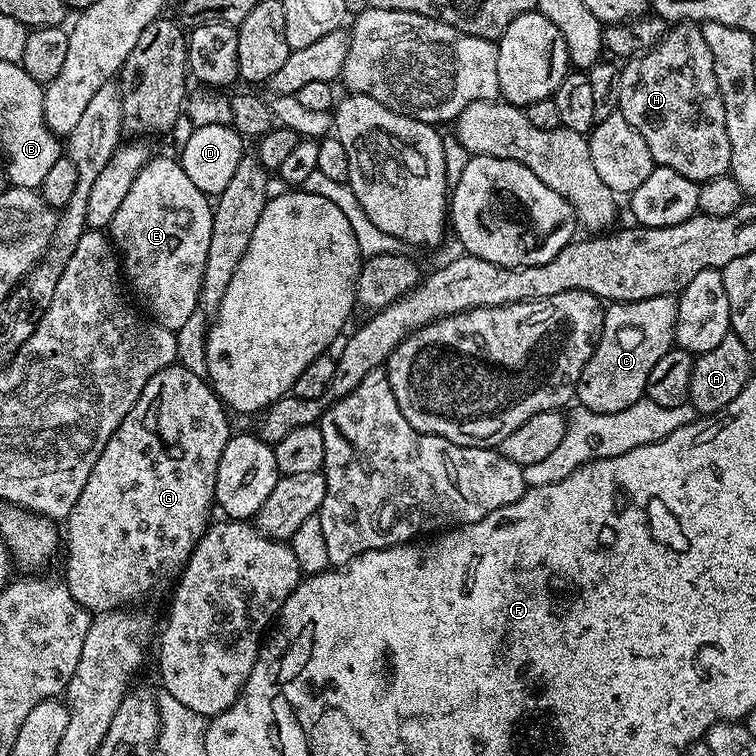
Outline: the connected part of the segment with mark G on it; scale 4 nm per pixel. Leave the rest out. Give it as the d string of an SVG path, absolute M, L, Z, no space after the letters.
M179 362L172 364L169 368L158 370L150 382L138 394L138 402L130 406L130 414L122 418L118 430L106 442L98 462L94 462L94 470L90 470L90 478L86 478L86 486L82 486L82 494L78 494L78 502L74 502L74 510L70 510L66 521L66 548L68 544L68 561L64 564L62 579L67 584L70 594L87 608L89 613L99 614L123 609L131 600L136 600L139 596L144 596L163 576L179 573L183 569L184 563L190 558L190 554L196 549L196 544L204 536L207 530L212 508L214 512L214 501L216 499L216 479L218 478L218 462L222 458L222 450L226 450L226 442L230 435L228 429L229 413L224 407L224 403L216 396L216 391L208 383L205 377L198 374L190 374L190 370L183 368Z

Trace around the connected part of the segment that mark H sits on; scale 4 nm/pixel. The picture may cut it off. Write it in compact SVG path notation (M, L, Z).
M673 23L650 51L627 61L620 68L618 102L618 110L626 122L646 138L653 165L678 170L682 178L697 182L729 175L730 138L726 135L726 106L722 106L718 78L714 78L714 58L706 47L706 38L702 38L699 23Z

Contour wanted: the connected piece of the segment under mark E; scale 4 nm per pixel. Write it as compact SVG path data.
M153 155L148 165L134 178L134 186L126 193L126 199L110 225L110 239L122 261L122 272L127 283L140 295L148 307L147 315L155 323L171 332L178 331L200 308L200 287L202 274L206 270L206 250L210 250L213 205L209 197L198 190L187 178L179 159Z

